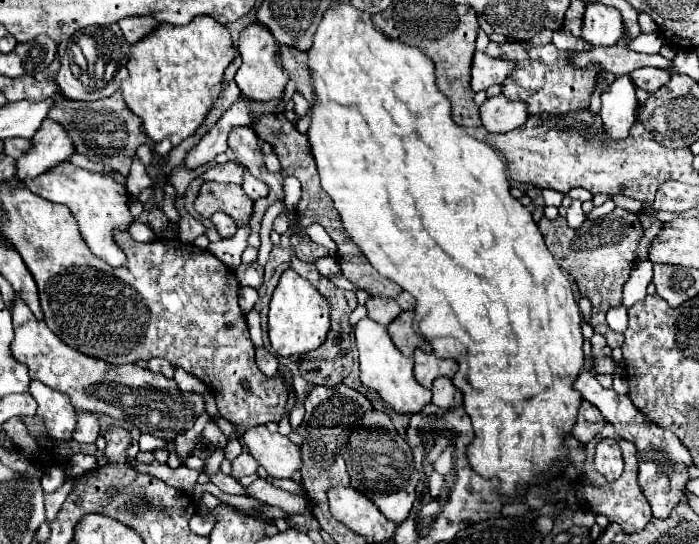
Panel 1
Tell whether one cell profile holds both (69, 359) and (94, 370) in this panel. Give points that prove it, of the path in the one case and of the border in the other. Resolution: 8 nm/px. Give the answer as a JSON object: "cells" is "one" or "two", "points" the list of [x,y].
{"cells":"one","points":[[81,360]]}

